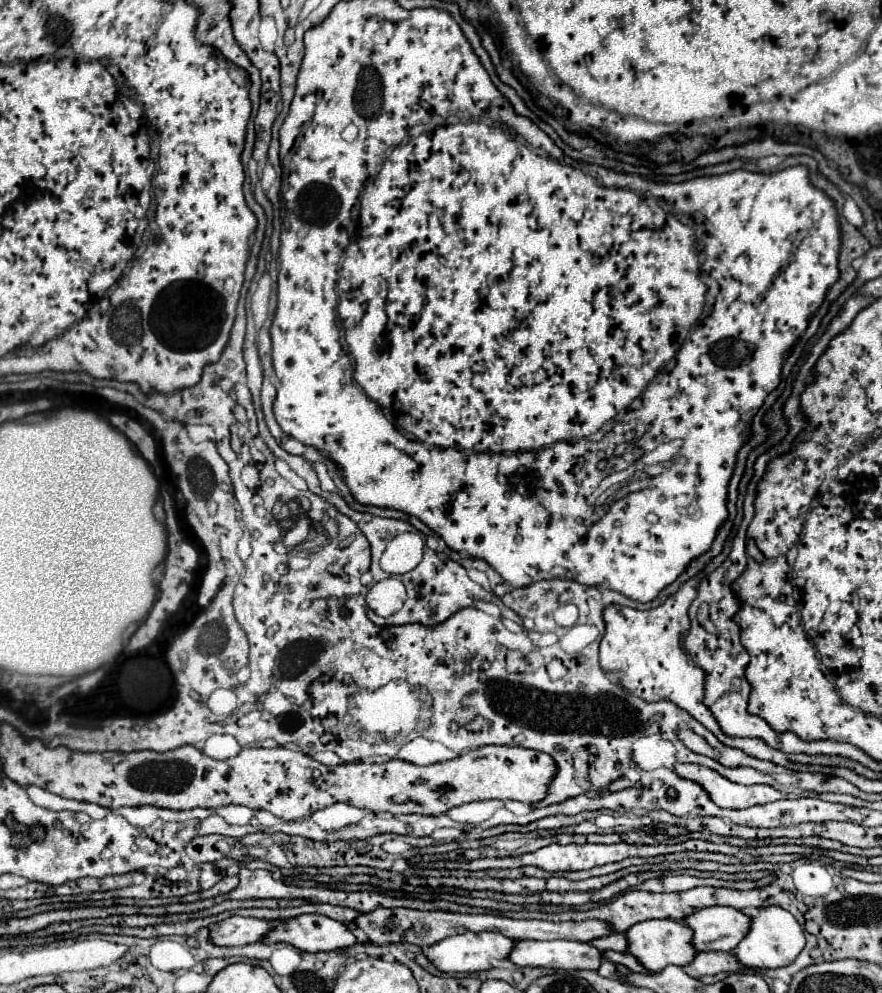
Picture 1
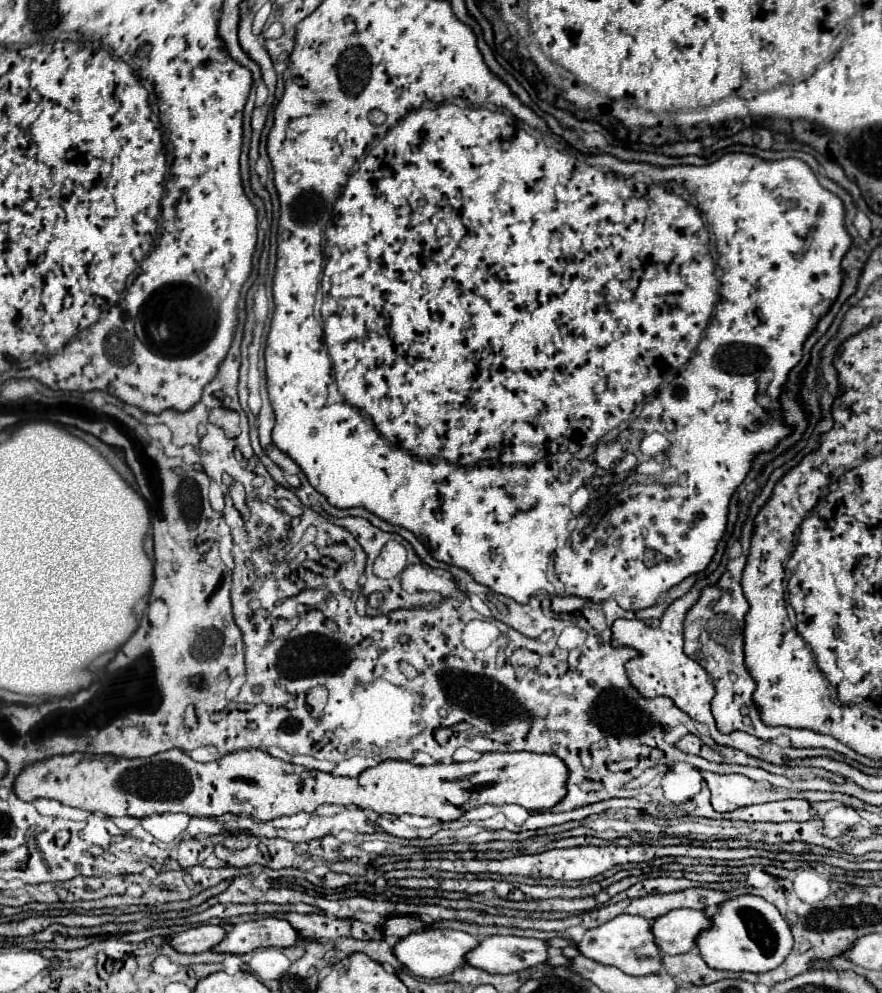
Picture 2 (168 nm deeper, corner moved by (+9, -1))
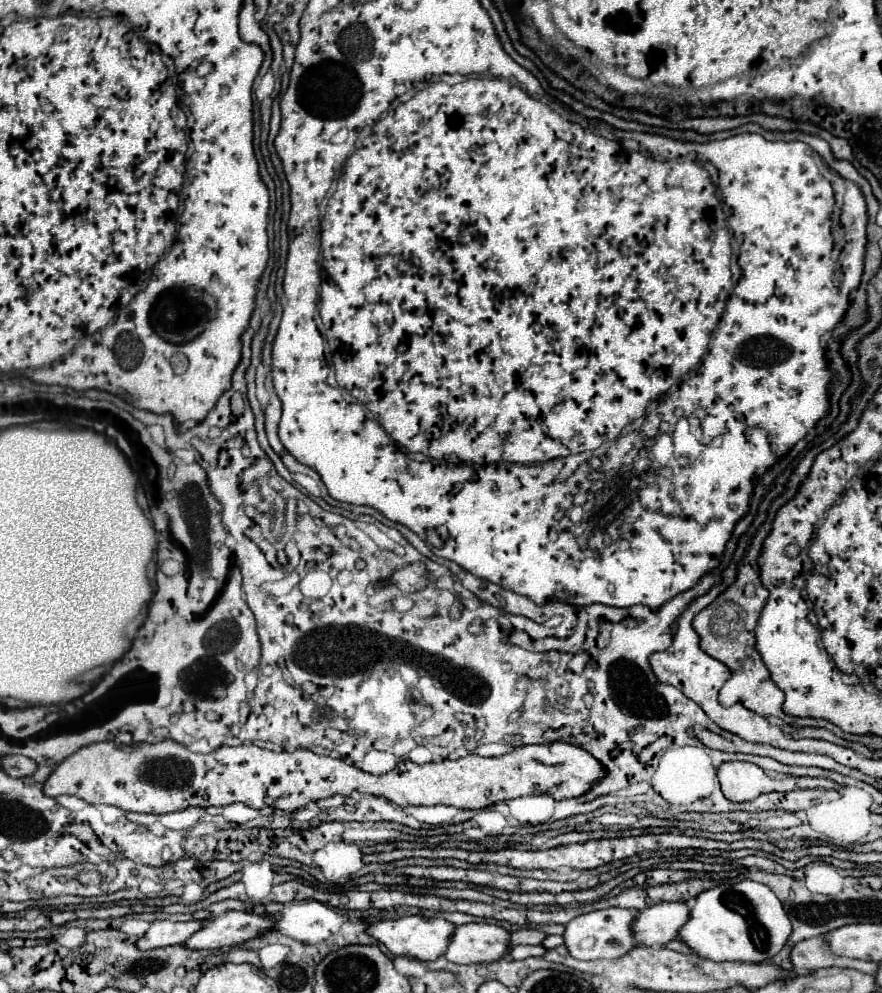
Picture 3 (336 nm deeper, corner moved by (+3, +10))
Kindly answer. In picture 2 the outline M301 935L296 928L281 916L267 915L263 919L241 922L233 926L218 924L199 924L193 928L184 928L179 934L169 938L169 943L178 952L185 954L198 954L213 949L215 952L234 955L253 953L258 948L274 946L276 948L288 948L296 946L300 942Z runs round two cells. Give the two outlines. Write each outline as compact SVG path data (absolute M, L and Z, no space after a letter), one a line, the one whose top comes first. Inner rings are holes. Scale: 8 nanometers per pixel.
M275 915L241 922L228 929L226 938L213 949L215 952L243 956L269 946L286 949L296 946L301 939L300 932L288 920Z
M202 923L193 928L184 928L179 934L169 938L169 943L178 952L198 954L218 946L226 938L228 931L227 925Z

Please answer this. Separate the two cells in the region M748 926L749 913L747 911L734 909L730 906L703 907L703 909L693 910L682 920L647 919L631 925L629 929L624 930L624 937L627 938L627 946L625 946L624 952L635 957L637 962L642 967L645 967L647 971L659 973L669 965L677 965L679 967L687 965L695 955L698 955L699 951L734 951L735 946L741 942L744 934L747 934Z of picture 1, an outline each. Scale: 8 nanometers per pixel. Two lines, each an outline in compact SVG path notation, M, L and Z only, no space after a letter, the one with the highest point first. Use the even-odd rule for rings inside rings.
M711 906L693 910L682 921L692 930L692 948L697 952L729 952L747 934L749 913L730 906Z
M647 919L631 925L624 930L627 946L624 952L632 955L637 962L651 973L659 973L669 965L683 967L692 961L698 952L692 948L692 930L682 920L672 919Z

